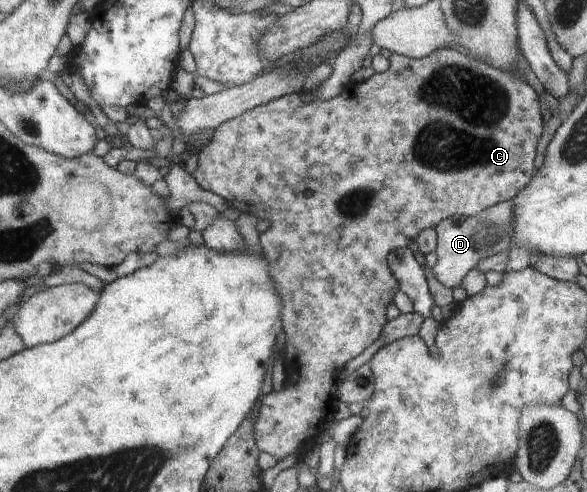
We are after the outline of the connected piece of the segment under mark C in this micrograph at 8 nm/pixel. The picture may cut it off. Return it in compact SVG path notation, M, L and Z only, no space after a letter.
M440 48L436 52L432 52L430 56L423 58L409 58L400 54L392 53L390 57L390 65L386 71L382 73L374 72L372 77L369 77L364 83L356 84L355 81L348 82L342 93L339 93L333 100L321 102L316 99L310 99L309 96L304 94L291 94L290 96L281 97L278 100L272 100L271 102L265 103L264 105L252 108L247 112L243 112L238 117L232 118L231 120L225 121L222 125L219 125L215 129L214 136L209 143L199 147L197 149L198 155L198 166L195 172L192 174L195 177L195 180L198 182L198 185L204 190L209 191L215 194L218 194L220 197L223 197L230 207L235 207L244 213L251 213L260 219L262 229L259 234L259 247L262 253L262 257L267 259L269 263L269 270L272 273L273 280L276 281L276 287L280 297L283 299L283 322L284 322L284 333L286 340L285 347L285 361L296 362L296 367L299 370L298 375L294 375L294 381L296 383L289 387L283 387L280 391L272 391L269 394L266 394L263 397L263 400L258 403L259 417L256 424L253 426L255 430L255 442L259 446L261 452L269 453L273 455L277 461L292 455L294 452L304 453L304 455L314 447L316 441L316 435L318 433L325 433L326 430L326 415L334 415L334 411L337 411L336 405L338 405L338 375L340 375L340 369L350 362L350 359L355 359L358 357L366 348L370 347L376 340L379 339L379 336L383 333L383 329L387 325L386 319L386 308L392 301L394 301L395 293L400 291L399 282L395 278L395 274L392 273L390 268L390 261L386 261L386 255L390 251L397 250L398 248L405 248L407 245L412 245L412 241L416 241L417 237L420 237L420 233L424 233L424 229L435 228L435 225L438 225L440 221L446 218L454 217L470 217L476 216L480 212L483 212L485 209L491 208L493 205L499 204L500 202L506 200L513 200L517 194L520 192L520 189L527 187L528 181L533 179L532 171L534 171L534 157L536 157L536 146L538 145L538 140L540 135L542 135L542 117L540 117L540 105L538 105L538 95L534 93L534 89L530 85L526 85L526 80L522 81L518 75L512 75L512 72L507 72L506 70L501 70L495 68L494 66L487 64L486 62L475 59L474 56L468 56L460 51L453 50L452 48Z

